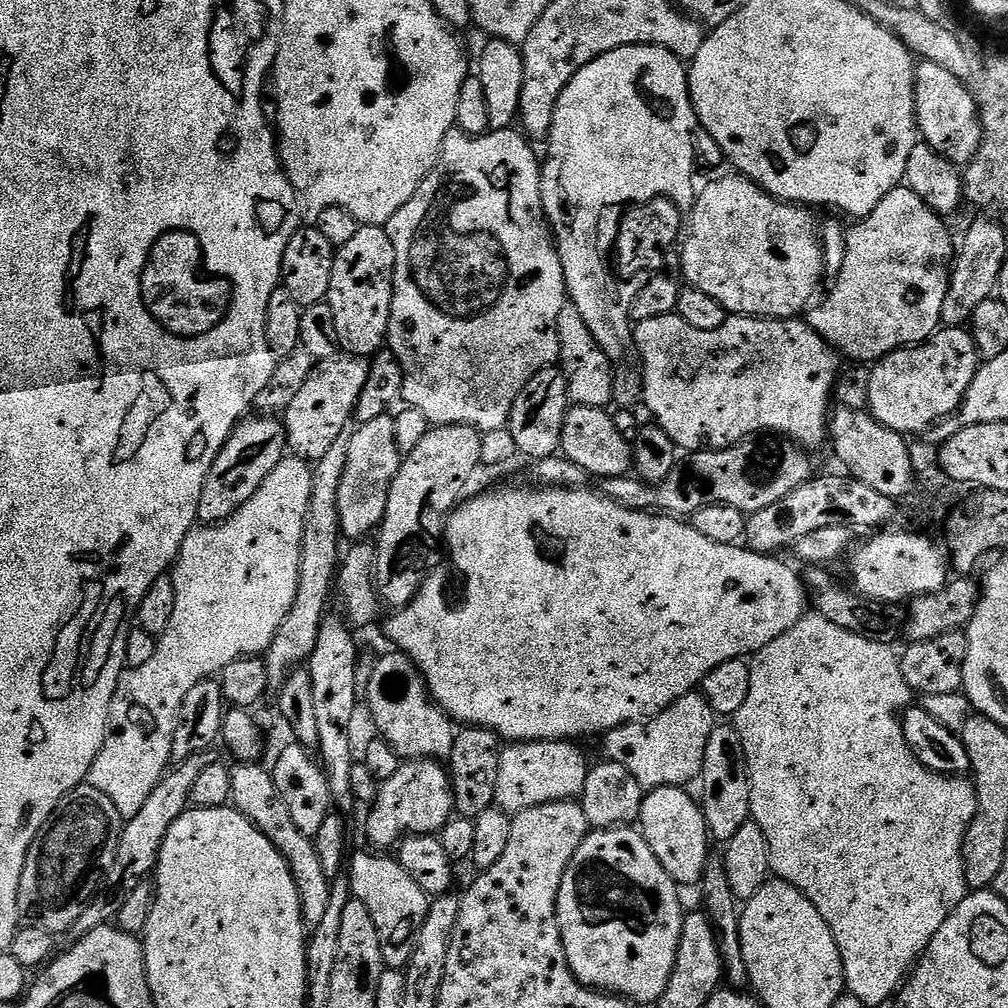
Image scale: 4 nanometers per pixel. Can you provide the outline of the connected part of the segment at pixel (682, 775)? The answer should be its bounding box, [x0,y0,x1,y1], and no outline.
[602,691,718,790]

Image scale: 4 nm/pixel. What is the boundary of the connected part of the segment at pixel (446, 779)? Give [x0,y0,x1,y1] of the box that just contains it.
[368,760,456,850]

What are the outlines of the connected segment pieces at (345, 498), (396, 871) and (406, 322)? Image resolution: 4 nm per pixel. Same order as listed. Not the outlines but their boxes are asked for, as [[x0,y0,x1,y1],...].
[[338,415,402,542],[346,850,430,970],[386,128,566,434]]

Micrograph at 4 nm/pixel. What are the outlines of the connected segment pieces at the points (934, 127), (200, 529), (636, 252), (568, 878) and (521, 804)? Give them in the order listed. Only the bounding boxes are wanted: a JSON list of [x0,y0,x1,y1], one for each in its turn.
[[916,59,984,166],[87,454,313,820],[614,197,684,281],[556,826,686,1005],[495,740,590,814]]

